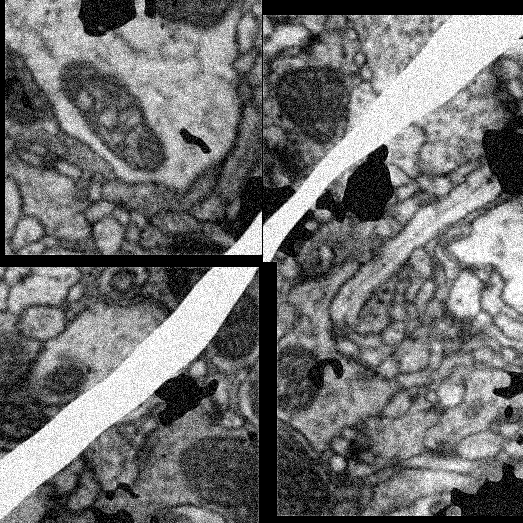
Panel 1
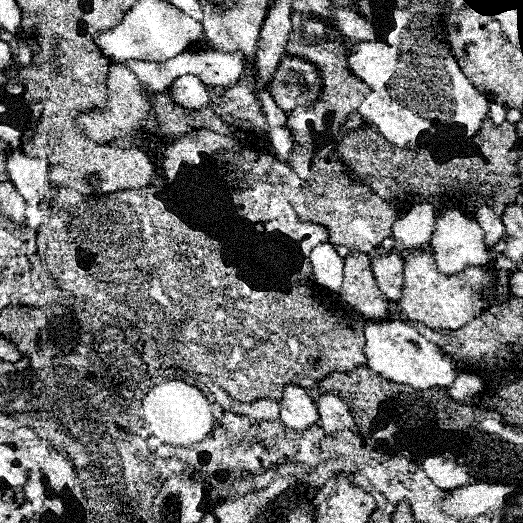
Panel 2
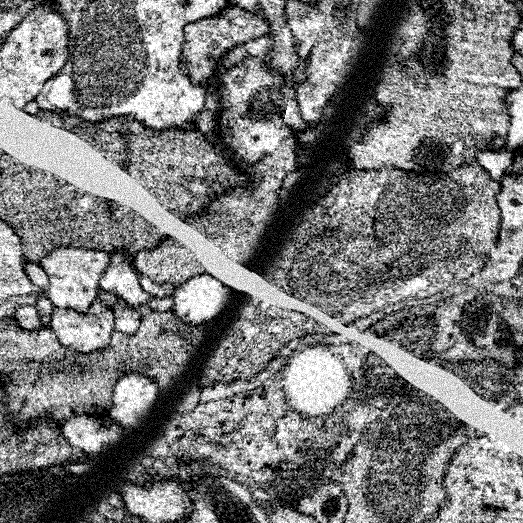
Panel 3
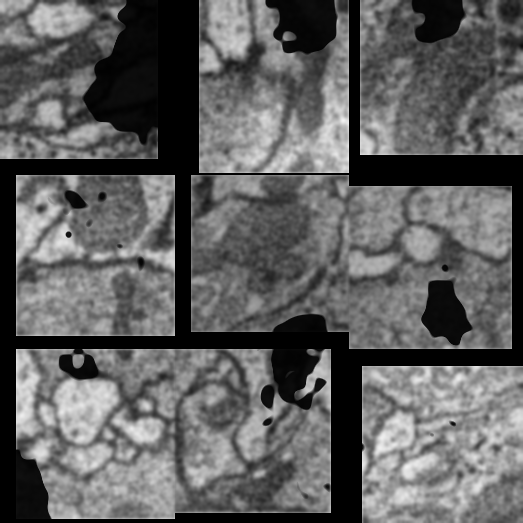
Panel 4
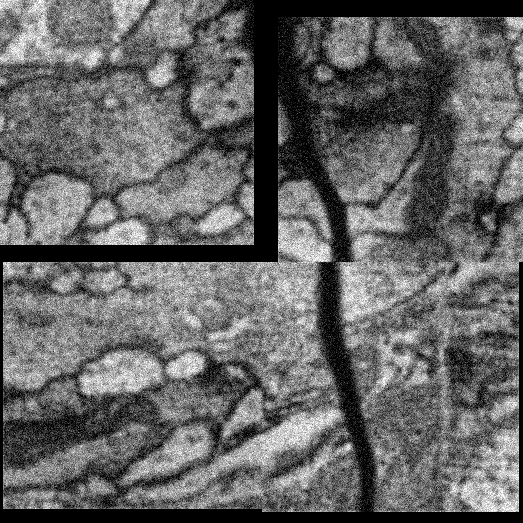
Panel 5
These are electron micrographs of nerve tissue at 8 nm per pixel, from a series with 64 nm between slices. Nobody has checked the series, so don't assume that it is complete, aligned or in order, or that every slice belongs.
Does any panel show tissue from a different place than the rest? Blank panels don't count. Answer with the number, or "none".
1

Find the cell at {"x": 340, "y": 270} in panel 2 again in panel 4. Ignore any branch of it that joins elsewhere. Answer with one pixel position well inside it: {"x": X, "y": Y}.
{"x": 356, "y": 265}

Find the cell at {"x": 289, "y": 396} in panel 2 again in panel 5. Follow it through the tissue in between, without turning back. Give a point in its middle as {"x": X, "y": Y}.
{"x": 253, "y": 408}

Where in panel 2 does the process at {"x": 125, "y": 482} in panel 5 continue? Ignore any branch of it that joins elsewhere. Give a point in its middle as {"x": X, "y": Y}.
{"x": 332, "y": 414}

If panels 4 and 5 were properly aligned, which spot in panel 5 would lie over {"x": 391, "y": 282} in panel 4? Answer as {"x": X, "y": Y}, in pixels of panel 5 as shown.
{"x": 223, "y": 240}

